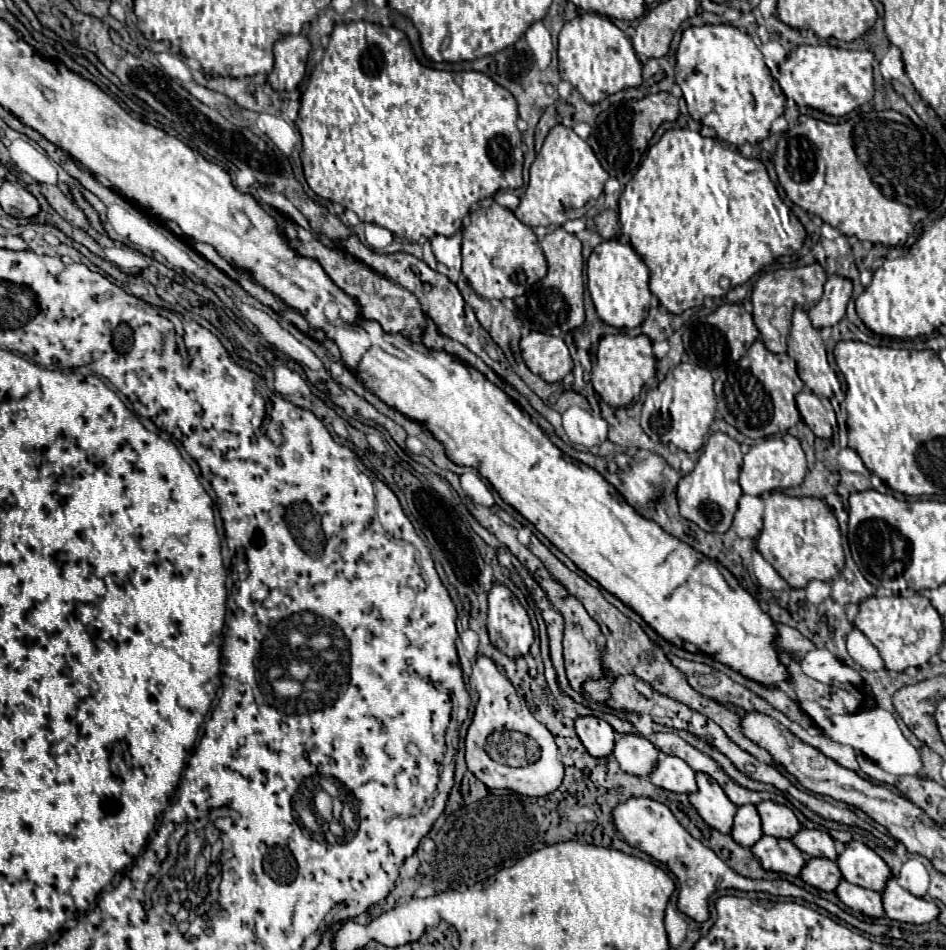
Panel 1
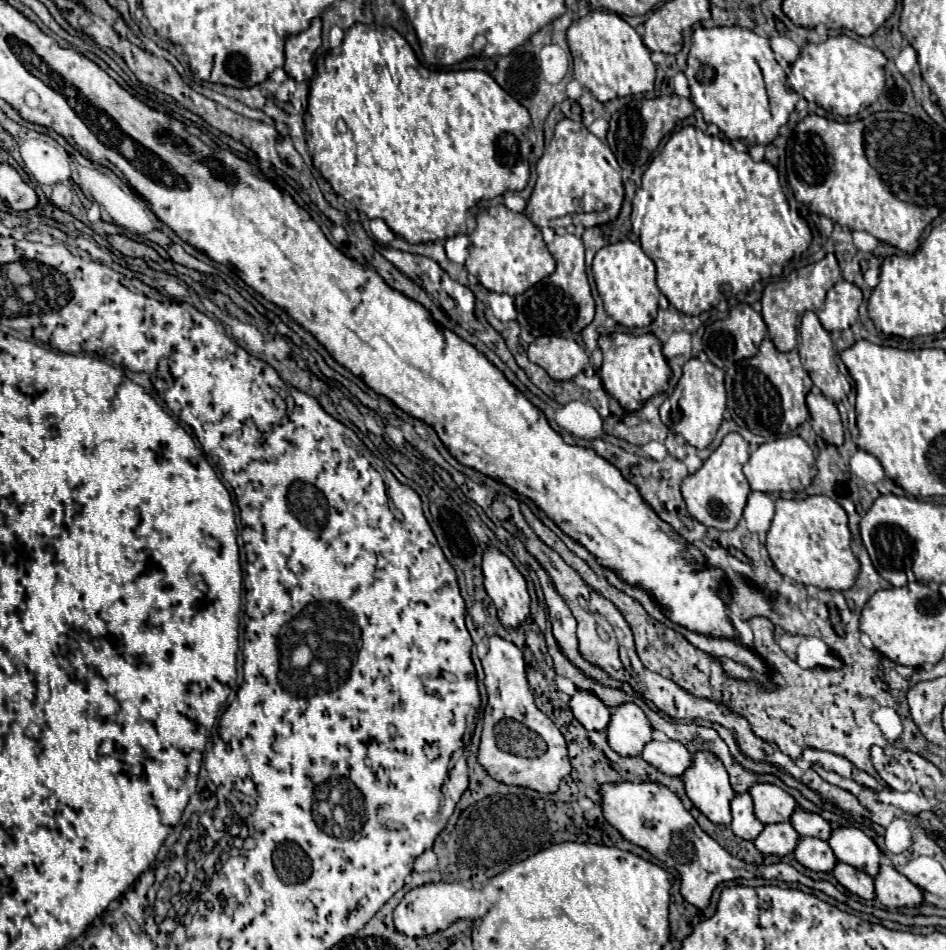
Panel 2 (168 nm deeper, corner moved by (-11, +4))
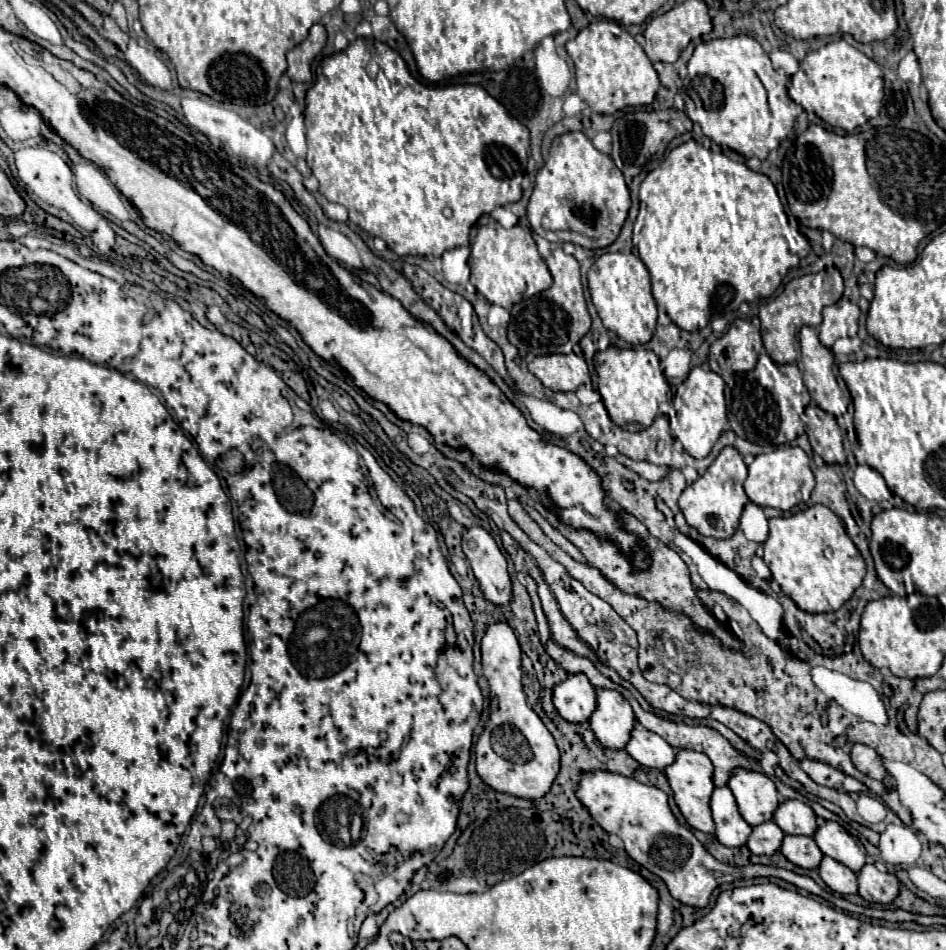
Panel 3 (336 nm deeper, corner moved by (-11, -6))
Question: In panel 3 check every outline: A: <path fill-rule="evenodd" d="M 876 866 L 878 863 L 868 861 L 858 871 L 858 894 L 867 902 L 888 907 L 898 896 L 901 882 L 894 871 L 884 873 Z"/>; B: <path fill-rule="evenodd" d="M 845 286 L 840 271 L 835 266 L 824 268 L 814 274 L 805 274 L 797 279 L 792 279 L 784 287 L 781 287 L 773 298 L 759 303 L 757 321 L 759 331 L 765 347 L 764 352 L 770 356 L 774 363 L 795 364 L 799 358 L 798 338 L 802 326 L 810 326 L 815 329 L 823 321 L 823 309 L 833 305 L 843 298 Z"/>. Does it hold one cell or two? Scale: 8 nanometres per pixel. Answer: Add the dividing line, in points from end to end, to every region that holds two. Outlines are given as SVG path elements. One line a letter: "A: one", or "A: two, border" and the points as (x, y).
A: one
B: one

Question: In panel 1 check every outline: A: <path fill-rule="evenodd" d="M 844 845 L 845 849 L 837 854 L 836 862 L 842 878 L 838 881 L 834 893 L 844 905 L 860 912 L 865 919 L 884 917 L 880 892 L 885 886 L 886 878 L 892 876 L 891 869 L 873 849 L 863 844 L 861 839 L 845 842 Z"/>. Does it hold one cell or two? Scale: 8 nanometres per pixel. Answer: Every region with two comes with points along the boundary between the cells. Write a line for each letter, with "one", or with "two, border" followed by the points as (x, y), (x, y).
A: two, border (842, 878), (844, 877), (854, 884), (859, 884), (879, 892)

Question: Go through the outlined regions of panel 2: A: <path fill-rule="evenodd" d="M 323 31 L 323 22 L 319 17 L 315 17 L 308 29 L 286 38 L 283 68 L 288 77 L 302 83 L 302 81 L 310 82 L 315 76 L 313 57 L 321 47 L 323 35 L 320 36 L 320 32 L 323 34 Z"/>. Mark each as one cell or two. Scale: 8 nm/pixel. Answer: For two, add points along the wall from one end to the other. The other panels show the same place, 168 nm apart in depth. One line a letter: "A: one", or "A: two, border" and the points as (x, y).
A: one

